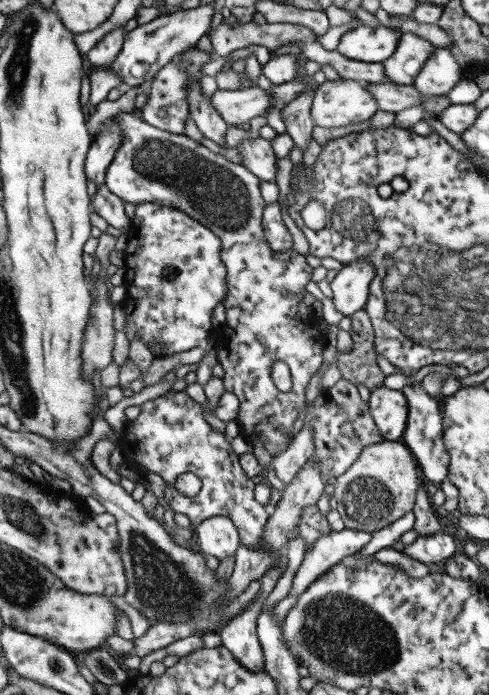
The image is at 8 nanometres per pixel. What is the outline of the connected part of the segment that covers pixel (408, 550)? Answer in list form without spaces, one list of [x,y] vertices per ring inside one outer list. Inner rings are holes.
[[[439,532],[438,534],[419,536],[413,543],[405,545],[403,551],[414,560],[426,563],[443,564],[447,558],[457,552],[457,543],[452,534]]]

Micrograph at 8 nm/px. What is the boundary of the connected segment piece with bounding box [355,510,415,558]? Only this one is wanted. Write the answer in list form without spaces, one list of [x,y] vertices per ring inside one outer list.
[[[410,510],[408,514],[398,518],[391,525],[385,526],[380,530],[372,532],[372,538],[370,542],[364,546],[358,553],[355,555],[359,557],[374,556],[376,552],[385,548],[391,547],[395,542],[400,540],[400,537],[407,531],[413,529],[415,523],[415,514],[413,510]]]

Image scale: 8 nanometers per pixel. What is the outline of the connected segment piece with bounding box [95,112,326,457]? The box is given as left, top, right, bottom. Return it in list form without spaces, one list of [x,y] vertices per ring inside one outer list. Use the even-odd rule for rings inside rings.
[[[120,112],[120,114],[109,118],[105,120],[100,125],[100,128],[98,129],[99,132],[96,133],[95,136],[98,136],[100,133],[103,133],[104,129],[107,129],[108,127],[111,127],[112,123],[116,123],[119,126],[119,129],[121,130],[122,136],[123,136],[123,141],[121,142],[120,148],[116,151],[115,157],[112,159],[112,162],[110,163],[110,166],[107,168],[106,174],[105,174],[105,185],[117,196],[120,197],[123,201],[125,202],[130,202],[130,204],[140,204],[143,202],[152,202],[159,204],[160,206],[172,206],[177,208],[178,210],[182,210],[184,214],[187,214],[190,218],[196,219],[200,224],[203,224],[204,226],[207,226],[218,238],[221,240],[221,259],[222,262],[224,263],[224,266],[226,267],[227,270],[227,275],[226,275],[226,284],[227,284],[227,293],[226,293],[226,298],[224,299],[224,307],[226,307],[226,322],[224,324],[224,329],[221,333],[221,340],[220,342],[217,343],[215,346],[215,358],[217,359],[217,362],[222,365],[222,368],[224,369],[224,376],[222,376],[222,383],[224,384],[224,389],[226,391],[231,392],[232,394],[236,394],[240,400],[240,405],[239,405],[239,413],[237,414],[237,424],[240,426],[240,432],[242,435],[244,435],[246,438],[249,438],[251,436],[254,436],[254,440],[259,440],[260,442],[264,443],[262,446],[268,451],[268,454],[270,454],[271,457],[278,457],[281,453],[284,453],[288,447],[290,447],[290,443],[292,443],[292,440],[290,440],[290,436],[288,436],[288,440],[286,440],[286,434],[292,430],[292,425],[293,422],[298,418],[298,415],[300,414],[300,411],[307,406],[306,404],[306,387],[309,385],[311,377],[318,372],[321,366],[321,362],[323,361],[323,353],[324,353],[324,348],[326,344],[326,336],[324,335],[324,332],[322,331],[321,326],[318,324],[318,320],[314,317],[313,314],[310,313],[310,310],[308,310],[308,307],[304,305],[304,302],[302,302],[302,298],[304,298],[304,287],[308,282],[312,279],[312,272],[313,272],[313,267],[311,267],[307,261],[309,259],[308,256],[296,253],[296,251],[286,251],[286,252],[276,252],[275,250],[272,250],[269,244],[267,243],[264,231],[263,231],[263,222],[262,222],[262,217],[263,217],[263,210],[264,207],[267,205],[264,202],[264,199],[262,198],[261,195],[261,188],[260,188],[260,179],[255,175],[252,174],[244,165],[242,165],[240,162],[230,162],[224,155],[219,155],[208,149],[206,146],[203,146],[201,143],[198,141],[194,141],[192,138],[188,137],[187,135],[175,135],[169,132],[166,132],[165,130],[160,130],[156,128],[155,126],[150,126],[147,122],[144,122],[142,118],[140,118],[136,112]],[[275,360],[283,360],[286,362],[286,365],[288,365],[288,369],[290,369],[290,375],[291,375],[291,380],[292,380],[292,389],[290,392],[281,392],[276,388],[274,385],[274,382],[271,378],[270,371],[272,371],[272,362]]]

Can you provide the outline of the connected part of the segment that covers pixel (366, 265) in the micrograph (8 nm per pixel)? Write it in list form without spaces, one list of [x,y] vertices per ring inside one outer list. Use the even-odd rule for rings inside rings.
[[[358,257],[336,273],[330,283],[336,311],[350,318],[352,314],[366,307],[369,285],[374,280],[375,270],[377,268],[370,259]]]

